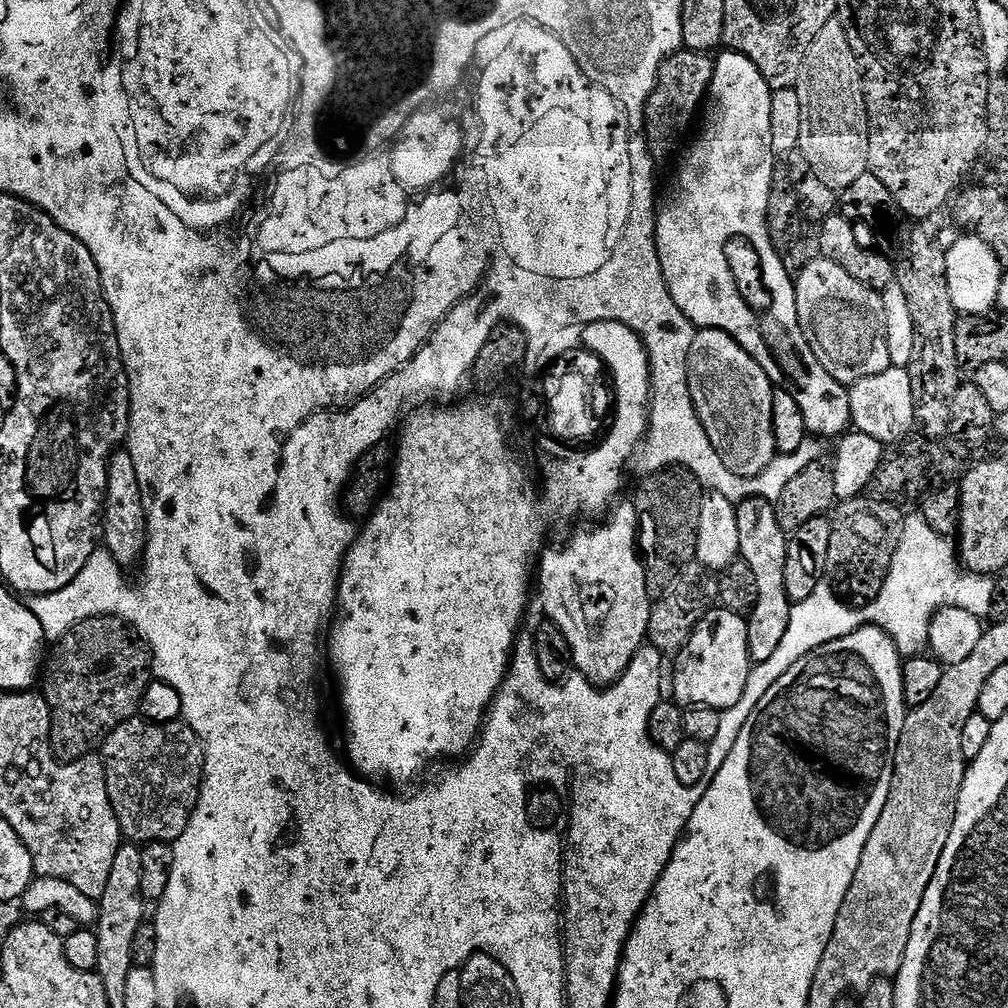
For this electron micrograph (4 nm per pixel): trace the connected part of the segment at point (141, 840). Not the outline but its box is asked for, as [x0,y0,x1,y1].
[102,718,204,846]

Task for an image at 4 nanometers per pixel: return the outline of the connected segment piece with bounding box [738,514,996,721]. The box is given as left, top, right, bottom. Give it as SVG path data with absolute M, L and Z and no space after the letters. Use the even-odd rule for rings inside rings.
M921 514L909 515L904 522L902 542L894 554L892 570L884 581L880 592L865 608L851 608L843 604L832 593L831 583L825 582L810 594L810 598L793 603L790 614L790 626L786 626L786 635L778 650L771 658L753 667L746 682L746 690L738 705L739 719L746 721L758 706L760 696L806 654L854 634L854 630L868 626L883 628L893 640L901 657L919 656L928 648L928 627L932 619L942 608L961 608L970 610L970 614L984 618L992 608L992 599L996 596L996 584L992 576L980 576L976 572L965 570L959 559L953 541L935 531Z

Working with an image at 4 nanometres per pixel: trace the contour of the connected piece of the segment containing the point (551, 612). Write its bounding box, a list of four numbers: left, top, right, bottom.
[538,503,654,686]

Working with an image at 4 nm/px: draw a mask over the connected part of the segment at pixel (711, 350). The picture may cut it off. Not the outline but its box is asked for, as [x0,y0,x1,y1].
[688,328,778,478]

